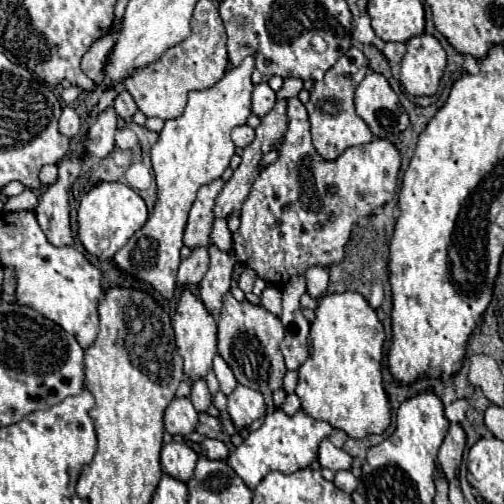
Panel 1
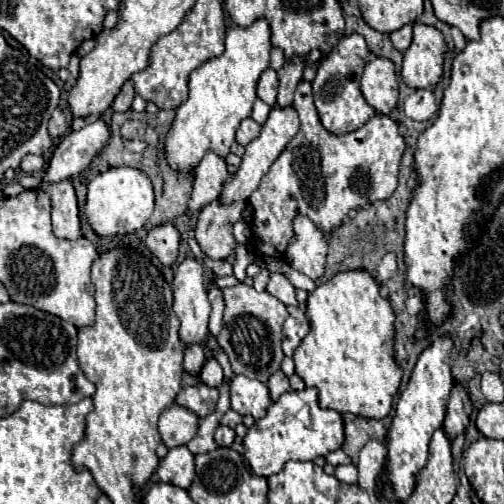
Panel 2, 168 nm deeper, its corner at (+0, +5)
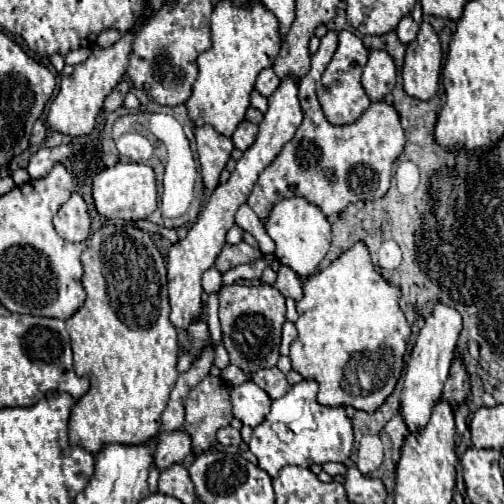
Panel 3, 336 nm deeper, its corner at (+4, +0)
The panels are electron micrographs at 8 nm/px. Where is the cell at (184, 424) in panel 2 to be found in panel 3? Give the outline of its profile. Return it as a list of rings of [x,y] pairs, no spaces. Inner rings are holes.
[[[184,429],[162,431],[156,441],[154,461],[160,469],[166,469],[174,463],[182,463],[192,453],[192,439]]]

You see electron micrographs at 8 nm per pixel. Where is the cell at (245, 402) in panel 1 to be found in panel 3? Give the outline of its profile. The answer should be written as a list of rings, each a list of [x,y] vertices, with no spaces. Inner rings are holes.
[[[246,381],[238,387],[232,387],[230,397],[232,397],[234,417],[250,427],[260,425],[272,405],[270,397],[254,381]]]

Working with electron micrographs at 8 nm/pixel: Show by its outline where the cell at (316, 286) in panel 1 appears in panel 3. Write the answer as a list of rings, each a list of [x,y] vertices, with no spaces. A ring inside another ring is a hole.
[[[300,197],[282,199],[274,205],[270,217],[264,219],[262,223],[264,223],[264,229],[268,231],[268,235],[272,237],[272,241],[276,243],[274,257],[282,265],[290,267],[302,281],[308,279],[312,273],[316,273],[318,263],[328,253],[330,233],[332,233],[328,219],[322,215],[322,211],[318,207],[310,205],[306,199],[300,199]]]

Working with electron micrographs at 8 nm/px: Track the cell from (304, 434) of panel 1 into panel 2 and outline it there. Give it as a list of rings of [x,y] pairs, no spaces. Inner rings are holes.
[[[288,390],[270,404],[264,418],[256,420],[244,438],[246,460],[258,476],[272,476],[282,470],[288,460],[314,460],[338,450],[344,444],[344,420],[336,410],[322,410],[318,390]]]

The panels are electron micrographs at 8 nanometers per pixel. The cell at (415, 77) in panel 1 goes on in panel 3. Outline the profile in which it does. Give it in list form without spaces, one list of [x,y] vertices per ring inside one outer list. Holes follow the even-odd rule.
[[[422,23],[418,37],[406,47],[402,67],[404,91],[422,101],[432,99],[440,85],[440,65],[442,47],[438,35],[428,23]]]

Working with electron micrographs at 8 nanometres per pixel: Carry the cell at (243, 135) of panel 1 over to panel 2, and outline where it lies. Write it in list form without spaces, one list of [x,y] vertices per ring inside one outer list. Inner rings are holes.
[[[246,118],[246,120],[242,120],[242,124],[240,124],[238,130],[236,130],[236,142],[242,144],[242,146],[246,146],[246,144],[250,144],[254,138],[258,138],[260,130],[262,130],[262,126],[260,126],[258,122],[254,122],[252,118]]]

